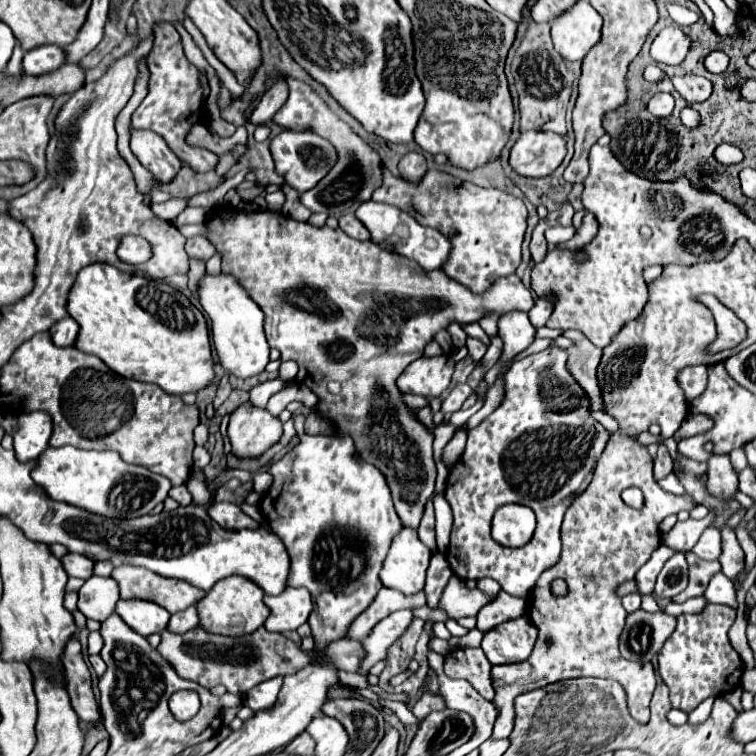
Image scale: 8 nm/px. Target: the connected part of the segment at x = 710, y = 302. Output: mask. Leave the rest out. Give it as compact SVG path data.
M703 294L699 295L696 300L711 310L717 325L718 335L715 341L707 347L708 353L715 354L731 349L745 339L743 323L739 319L735 319L735 313L727 311L720 301L717 301L717 297L713 297L711 294Z

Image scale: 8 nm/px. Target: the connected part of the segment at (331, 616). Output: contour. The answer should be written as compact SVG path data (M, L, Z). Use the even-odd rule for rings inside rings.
M301 435L301 441L281 461L269 467L269 473L273 475L269 497L275 499L275 505L263 503L265 507L261 507L261 511L273 533L277 533L285 543L291 557L287 585L305 587L311 593L313 611L307 623L313 629L315 649L323 649L327 643L345 637L349 623L371 605L377 591L383 587L379 571L391 547L391 539L403 529L403 525L393 509L385 475L377 467L359 459L351 437Z

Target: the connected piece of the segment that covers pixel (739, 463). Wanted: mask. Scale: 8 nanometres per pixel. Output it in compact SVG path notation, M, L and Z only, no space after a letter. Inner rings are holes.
M745 447L736 448L729 454L731 463L737 473L740 473L745 467L748 466L744 449Z

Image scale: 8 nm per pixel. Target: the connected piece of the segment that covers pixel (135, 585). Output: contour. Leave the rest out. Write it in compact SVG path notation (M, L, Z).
M123 565L113 569L111 577L119 583L121 599L147 599L159 603L171 615L195 605L205 597L205 591L177 579L163 579L143 567Z

